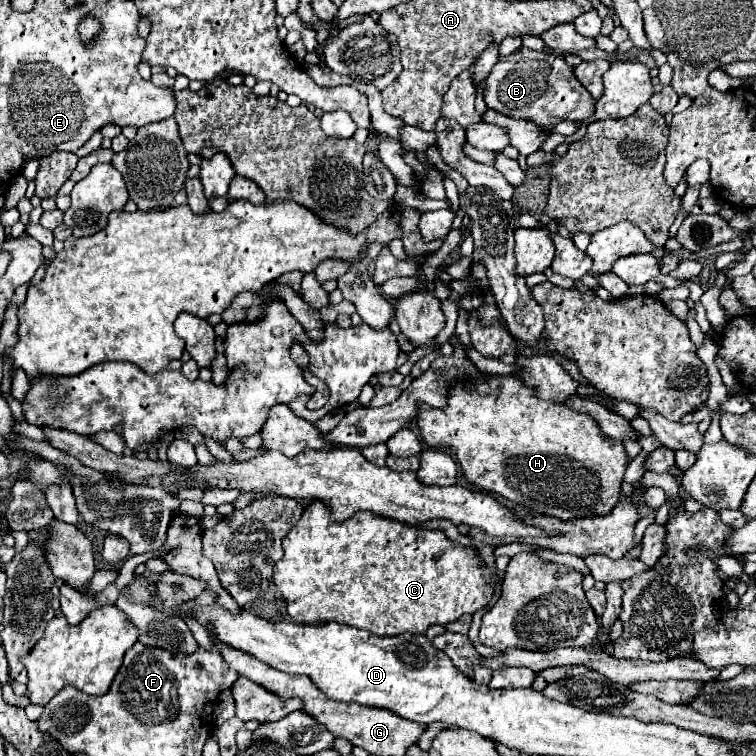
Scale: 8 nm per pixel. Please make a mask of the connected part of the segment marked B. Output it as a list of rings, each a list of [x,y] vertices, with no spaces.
[[[521,48],[517,54],[499,60],[491,70],[491,76],[485,80],[485,104],[497,112],[503,112],[511,118],[523,118],[537,124],[543,132],[551,134],[553,128],[563,120],[587,120],[595,114],[593,96],[581,86],[581,82],[573,76],[573,68],[561,58],[547,52],[535,52],[529,48]]]

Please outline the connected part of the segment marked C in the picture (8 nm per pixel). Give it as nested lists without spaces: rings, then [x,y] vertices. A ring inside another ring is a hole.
[[[313,500],[303,516],[299,518],[299,522],[295,524],[295,528],[291,528],[291,532],[283,538],[283,558],[275,564],[275,572],[273,572],[273,582],[277,584],[277,588],[281,590],[285,602],[287,602],[287,614],[299,622],[299,624],[323,624],[323,622],[337,622],[337,624],[345,624],[345,626],[355,626],[355,628],[363,628],[367,632],[373,632],[375,636],[395,636],[395,634],[425,634],[429,626],[433,624],[449,624],[455,622],[461,614],[473,614],[479,608],[487,606],[493,598],[493,588],[485,582],[481,570],[481,560],[477,558],[477,552],[473,548],[465,548],[461,544],[451,542],[441,530],[425,530],[425,528],[413,528],[395,520],[387,520],[383,516],[375,516],[373,512],[367,510],[359,510],[355,512],[349,520],[343,522],[333,522],[331,520],[331,510],[327,508],[327,504],[323,504],[323,500]]]

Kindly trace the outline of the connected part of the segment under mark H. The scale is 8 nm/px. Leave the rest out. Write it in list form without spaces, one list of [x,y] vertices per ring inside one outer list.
[[[489,376],[477,382],[457,382],[451,386],[449,404],[445,408],[421,404],[417,424],[425,444],[449,452],[461,464],[463,476],[471,484],[539,514],[559,520],[607,516],[619,502],[623,474],[627,470],[627,452],[621,440],[607,438],[591,416],[569,410],[565,404],[541,400],[537,392],[525,386],[517,376]]]

